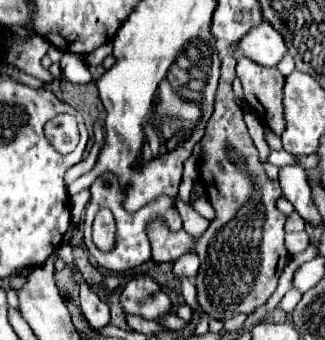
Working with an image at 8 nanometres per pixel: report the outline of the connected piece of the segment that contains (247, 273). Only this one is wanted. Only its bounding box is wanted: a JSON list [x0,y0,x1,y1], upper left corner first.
[189,55,289,321]

